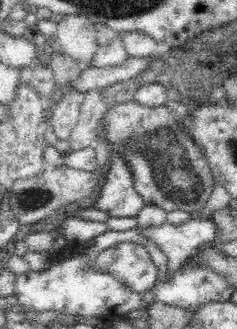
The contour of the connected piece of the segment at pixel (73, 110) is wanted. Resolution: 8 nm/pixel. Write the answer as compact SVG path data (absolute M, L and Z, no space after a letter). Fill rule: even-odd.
M79 92L68 93L53 107L50 126L58 140L68 140L79 121L83 97Z

